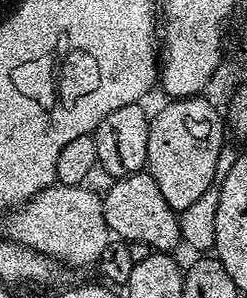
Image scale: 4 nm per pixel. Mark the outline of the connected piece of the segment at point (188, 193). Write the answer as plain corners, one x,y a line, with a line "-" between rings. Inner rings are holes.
205,97
173,99
148,124
148,162
146,170
158,181
162,197
176,212
182,212
215,184
219,154
226,146
226,119

